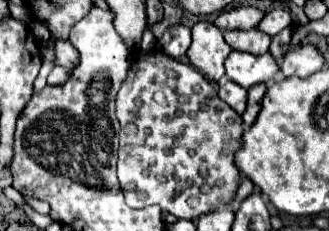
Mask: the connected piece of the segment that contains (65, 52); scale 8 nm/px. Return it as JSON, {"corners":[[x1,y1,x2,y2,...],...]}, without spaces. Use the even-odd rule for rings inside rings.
{"corners":[[59,40,55,46,55,52,57,52,57,64,59,66,65,66,71,70,77,64,77,50,73,50,69,40]]}

